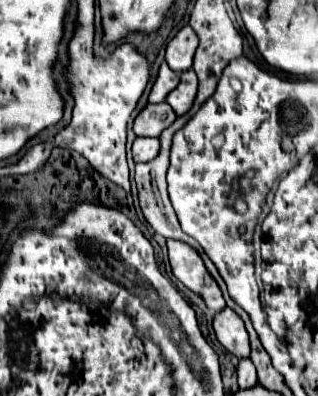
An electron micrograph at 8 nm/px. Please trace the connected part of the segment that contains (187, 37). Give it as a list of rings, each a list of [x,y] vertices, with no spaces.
[[[185,25],[167,45],[167,53],[165,53],[167,65],[175,73],[187,71],[193,65],[193,55],[195,55],[197,45],[199,45],[199,39],[195,31],[189,25]]]

